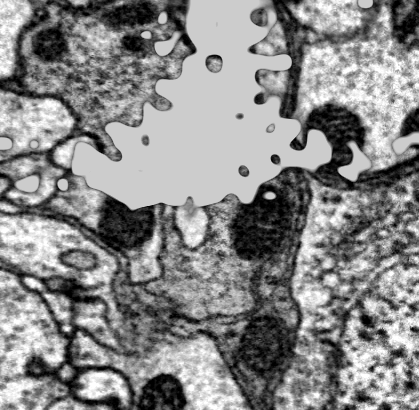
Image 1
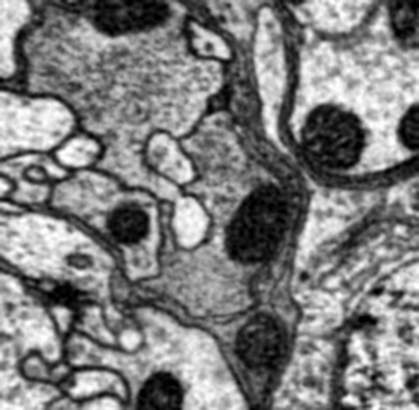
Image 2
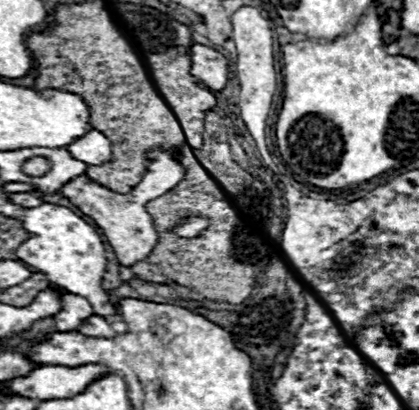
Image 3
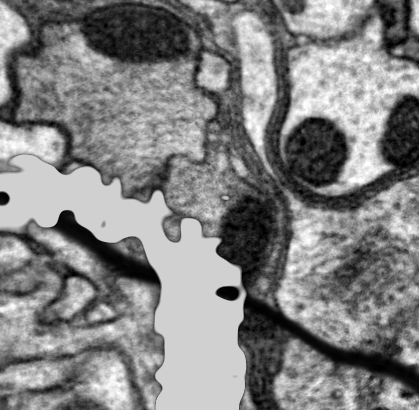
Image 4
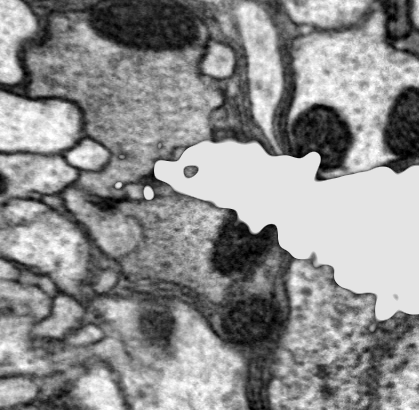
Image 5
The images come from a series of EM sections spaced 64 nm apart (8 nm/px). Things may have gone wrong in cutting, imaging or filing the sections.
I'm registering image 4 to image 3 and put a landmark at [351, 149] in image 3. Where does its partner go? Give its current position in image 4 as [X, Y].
[354, 155]

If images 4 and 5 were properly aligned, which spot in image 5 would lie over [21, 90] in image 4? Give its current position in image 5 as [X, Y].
[31, 71]

